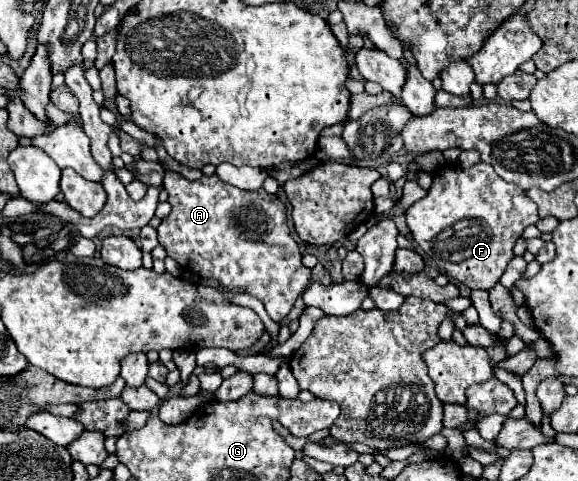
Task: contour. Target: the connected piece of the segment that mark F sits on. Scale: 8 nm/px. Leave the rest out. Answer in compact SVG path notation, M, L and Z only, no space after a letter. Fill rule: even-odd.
M478 163L470 169L458 165L444 167L434 175L432 187L428 189L426 197L412 203L406 211L406 223L418 247L458 283L470 289L486 289L486 291L498 283L508 261L514 257L512 247L516 239L522 235L522 231L528 225L534 225L536 221L538 221L538 207L526 197L526 191L522 191L514 183L506 183L504 179L500 179L494 173L494 169L486 163Z

